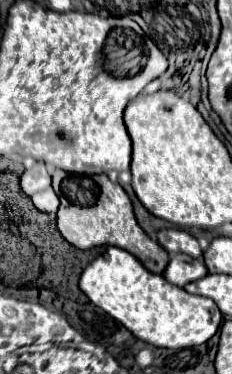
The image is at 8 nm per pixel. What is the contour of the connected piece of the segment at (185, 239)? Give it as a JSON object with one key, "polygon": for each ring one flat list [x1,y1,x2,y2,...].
{"polygon":[[162,229,158,233,158,243,170,253,186,253,186,255,192,255,194,259,200,259,202,257,202,249,200,249,200,243,188,235,186,231,178,231,178,229]]}

